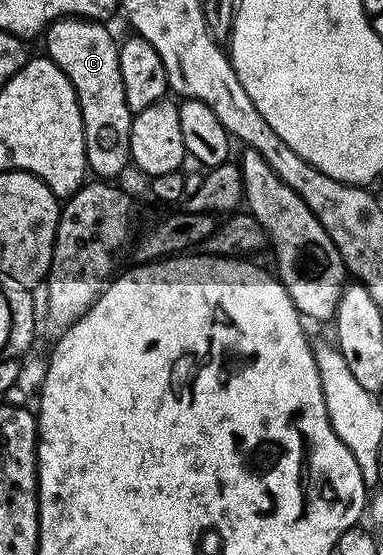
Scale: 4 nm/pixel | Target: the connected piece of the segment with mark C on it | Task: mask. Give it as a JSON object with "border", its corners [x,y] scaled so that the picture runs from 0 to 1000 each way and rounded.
{"border":[[[162,31],[123,45],[117,101],[167,128],[178,150],[188,150],[209,193],[219,258],[225,259],[225,301],[248,321],[308,323],[339,288],[339,245],[350,205],[324,178],[324,142],[313,142],[311,76],[298,74],[274,43],[230,38],[211,31]]]}

